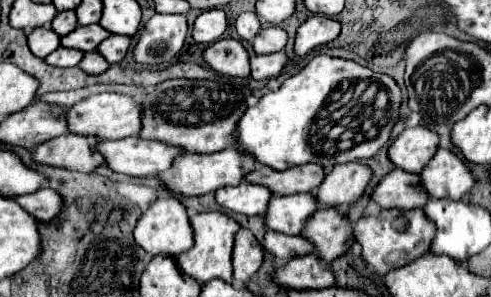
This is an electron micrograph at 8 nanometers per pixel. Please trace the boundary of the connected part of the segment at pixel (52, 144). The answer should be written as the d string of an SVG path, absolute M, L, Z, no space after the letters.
M65 133L35 147L33 161L51 167L63 167L69 171L91 173L103 165L103 157L95 153L95 141L95 137L79 137L73 133Z

